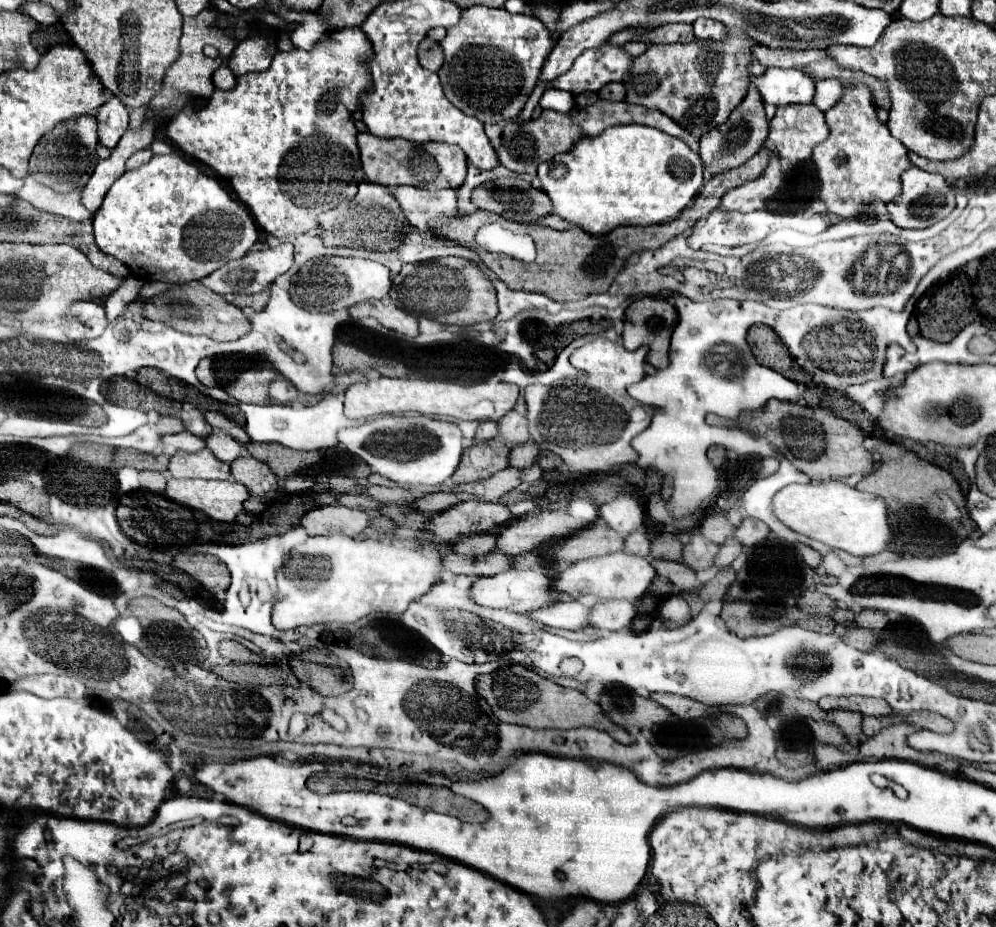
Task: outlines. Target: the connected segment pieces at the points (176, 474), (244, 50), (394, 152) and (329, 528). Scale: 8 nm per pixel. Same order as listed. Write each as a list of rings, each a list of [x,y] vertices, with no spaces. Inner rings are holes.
[[[211,450],[199,452],[177,452],[169,462],[173,478],[205,478],[205,480],[231,480],[231,466],[219,462]]]
[[[251,36],[233,50],[229,58],[229,68],[233,70],[235,76],[267,70],[275,52],[277,52],[275,42],[263,36]]]
[[[369,132],[357,136],[361,164],[367,174],[369,182],[383,184],[383,186],[397,186],[397,184],[411,184],[425,190],[439,190],[439,188],[459,188],[467,174],[467,156],[455,144],[445,142],[427,142],[415,144],[403,138],[379,138]]]
[[[321,506],[301,518],[307,534],[345,534],[357,536],[371,522],[371,516],[359,508]]]

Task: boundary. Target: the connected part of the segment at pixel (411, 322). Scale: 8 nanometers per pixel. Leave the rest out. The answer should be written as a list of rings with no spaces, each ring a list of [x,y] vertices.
[[[387,296],[379,302],[361,302],[359,306],[349,308],[351,318],[363,318],[363,316],[371,316],[377,318],[385,328],[401,332],[405,336],[417,336],[419,328],[417,328],[417,318],[399,310],[393,300]]]

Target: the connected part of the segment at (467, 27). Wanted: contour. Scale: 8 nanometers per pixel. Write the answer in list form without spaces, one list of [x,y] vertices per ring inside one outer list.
[[[471,6],[461,12],[461,20],[447,28],[445,42],[439,42],[441,48],[445,46],[445,62],[437,72],[445,90],[445,96],[467,116],[473,116],[481,122],[507,122],[517,118],[533,92],[541,68],[555,44],[549,30],[533,16],[523,14],[509,14],[505,8],[487,8],[487,6]]]

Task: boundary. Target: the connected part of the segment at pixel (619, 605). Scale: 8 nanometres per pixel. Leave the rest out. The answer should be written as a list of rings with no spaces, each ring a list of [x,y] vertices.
[[[607,600],[595,604],[591,616],[591,626],[619,630],[633,622],[633,618],[637,616],[637,606],[631,600]]]

